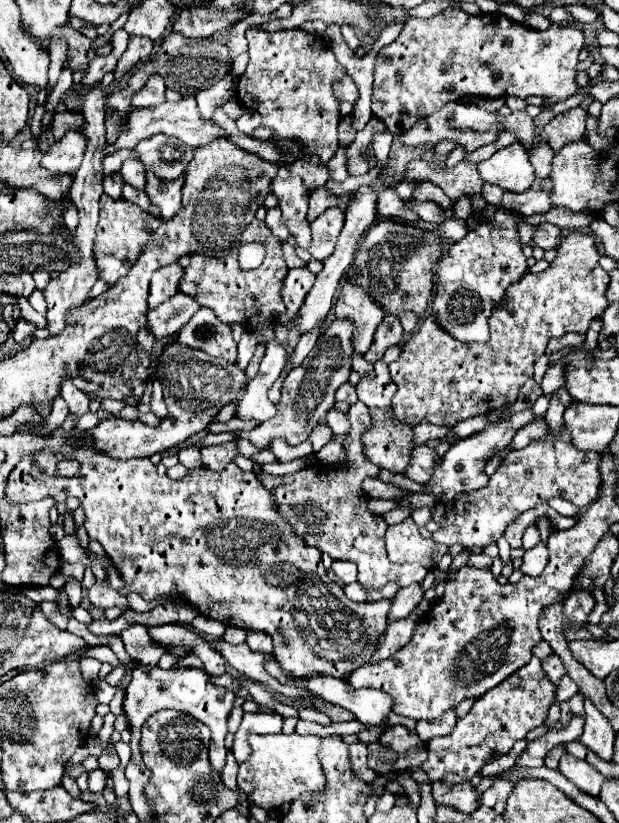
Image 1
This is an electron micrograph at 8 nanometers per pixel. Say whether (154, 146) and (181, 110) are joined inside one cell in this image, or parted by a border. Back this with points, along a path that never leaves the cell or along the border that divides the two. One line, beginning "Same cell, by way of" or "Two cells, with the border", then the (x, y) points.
Two cells, with the border (135, 149), (140, 141), (157, 134), (176, 138), (186, 145), (195, 148)

